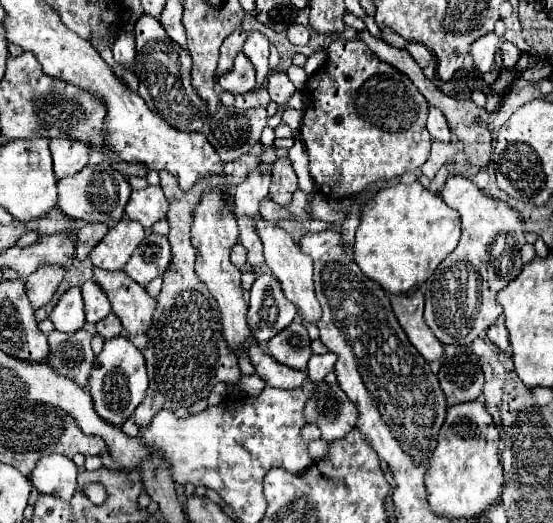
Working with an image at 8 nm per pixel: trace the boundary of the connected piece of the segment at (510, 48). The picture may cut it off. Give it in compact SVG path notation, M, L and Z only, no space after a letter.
M503 43L501 45L501 57L503 57L503 65L507 67L507 69L511 69L515 63L517 63L517 59L519 59L519 55L521 55L521 51L515 47L515 45L511 45L511 43Z

